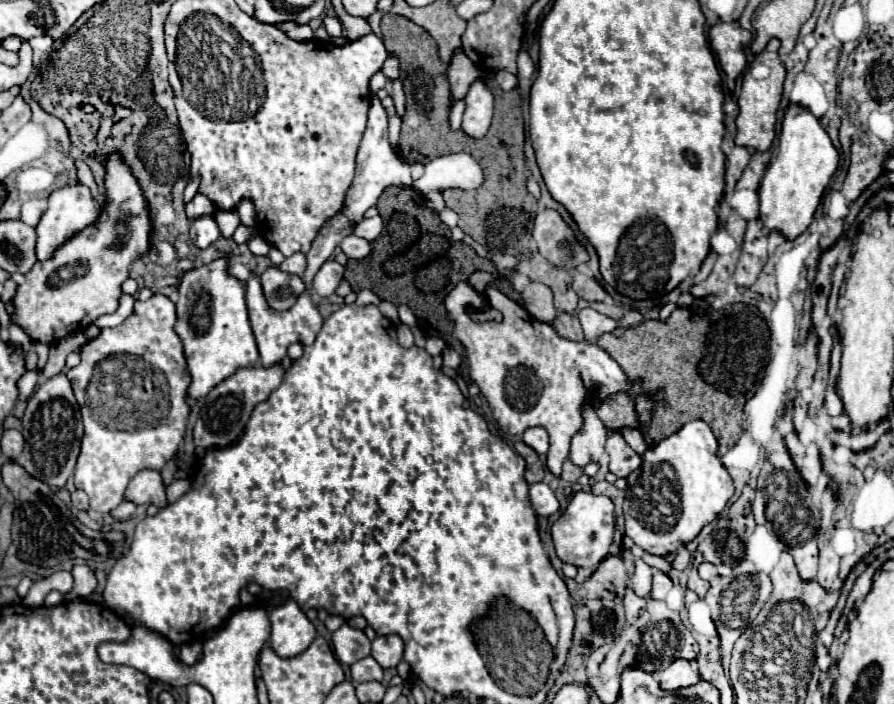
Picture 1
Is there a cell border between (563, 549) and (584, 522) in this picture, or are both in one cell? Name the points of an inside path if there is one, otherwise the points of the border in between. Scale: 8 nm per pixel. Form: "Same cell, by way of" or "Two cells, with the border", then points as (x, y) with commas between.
Same cell, by way of (579, 536)

